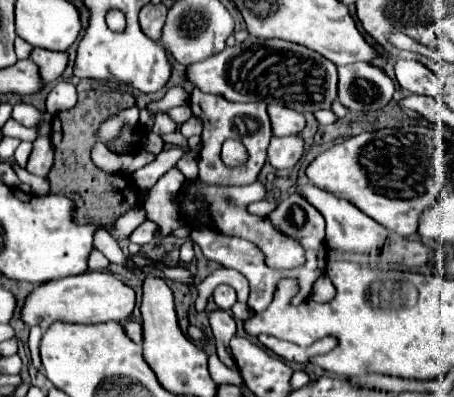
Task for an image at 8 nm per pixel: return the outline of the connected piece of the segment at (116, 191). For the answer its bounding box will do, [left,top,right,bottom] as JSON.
[47,90,139,226]

